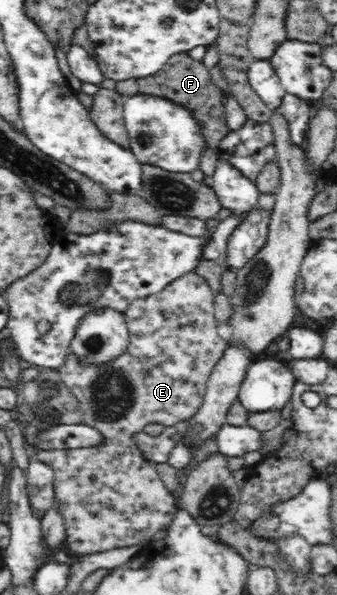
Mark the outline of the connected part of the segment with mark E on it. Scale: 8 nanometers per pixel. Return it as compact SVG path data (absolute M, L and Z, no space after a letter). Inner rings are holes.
M195 271L188 272L182 275L182 277L176 278L170 285L162 289L160 293L144 297L142 300L135 300L130 305L125 315L128 333L130 334L130 345L128 345L127 352L123 354L119 359L114 362L108 363L108 365L102 366L80 366L77 364L78 359L70 355L67 357L67 361L63 367L57 369L60 374L60 378L66 387L70 389L72 394L76 396L78 404L80 404L80 410L82 410L82 425L90 425L94 427L98 432L104 436L104 443L98 445L98 447L83 447L74 449L51 449L51 450L39 450L38 460L47 462L52 468L52 472L55 473L55 501L60 504L60 512L64 516L65 539L68 548L72 550L75 555L94 555L94 553L102 553L102 551L110 551L110 549L132 547L132 545L148 546L152 541L152 537L156 537L156 533L164 533L164 529L168 529L168 526L172 523L174 516L177 512L176 505L178 504L178 497L173 496L170 493L154 468L154 463L148 461L140 448L134 441L134 434L140 433L146 425L149 423L160 423L165 426L171 426L179 421L186 421L190 419L196 412L199 411L200 406L203 404L205 393L207 390L207 383L209 375L212 373L216 363L223 357L224 349L227 348L227 342L224 341L218 332L216 332L217 322L214 318L214 302L215 291L211 288L211 285L203 278L200 277Z

